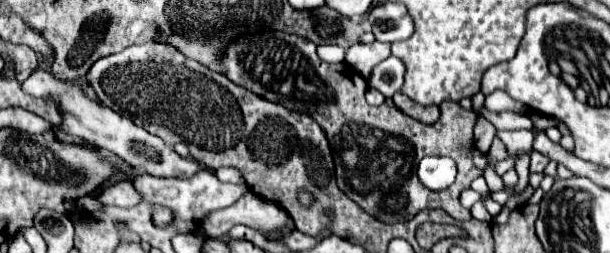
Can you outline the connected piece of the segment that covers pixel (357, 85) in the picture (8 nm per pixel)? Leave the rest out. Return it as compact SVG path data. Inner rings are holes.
M267 32L263 40L261 36L239 38L223 58L225 74L235 84L315 118L333 152L337 186L377 220L387 224L405 222L423 208L443 208L459 222L469 220L469 210L459 206L459 194L483 174L471 158L473 110L465 110L457 102L443 102L441 118L435 124L423 124L387 104L369 106L365 100L367 84L361 76L355 82L355 70L349 64L327 64L319 60L313 42L285 32ZM425 156L449 156L457 162L456 181L447 190L433 192L419 182L417 166Z

